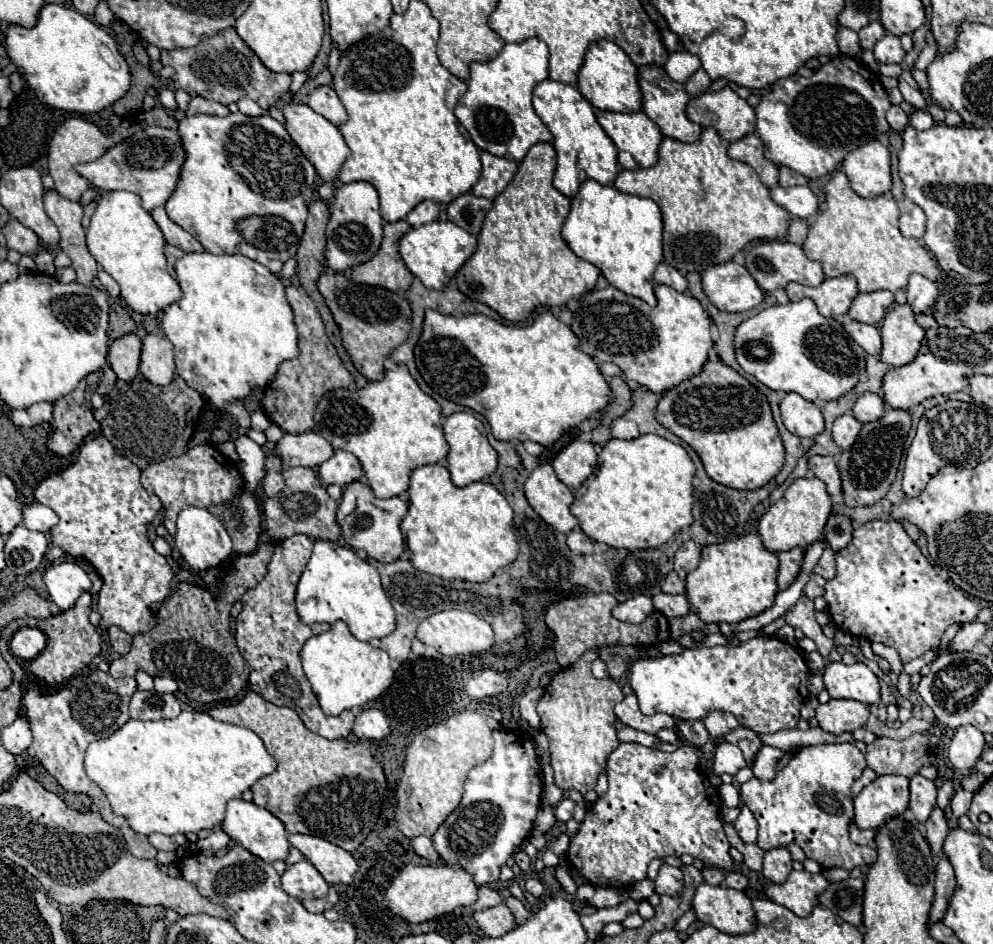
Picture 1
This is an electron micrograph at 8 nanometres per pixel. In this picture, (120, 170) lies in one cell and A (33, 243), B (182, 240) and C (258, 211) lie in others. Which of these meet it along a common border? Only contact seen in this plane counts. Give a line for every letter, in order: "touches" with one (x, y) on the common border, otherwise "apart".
A: apart
B: touches (157, 207)
C: touches (181, 166)

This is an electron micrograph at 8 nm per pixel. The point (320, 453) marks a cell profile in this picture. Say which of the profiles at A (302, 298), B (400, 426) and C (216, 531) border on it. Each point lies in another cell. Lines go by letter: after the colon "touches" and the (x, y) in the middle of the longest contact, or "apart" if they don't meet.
A: touches (299, 433)
B: touches (325, 438)
C: apart

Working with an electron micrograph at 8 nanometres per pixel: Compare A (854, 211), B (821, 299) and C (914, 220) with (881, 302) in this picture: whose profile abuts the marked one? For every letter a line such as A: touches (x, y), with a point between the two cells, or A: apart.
A: touches (877, 289)
B: touches (851, 304)
C: apart

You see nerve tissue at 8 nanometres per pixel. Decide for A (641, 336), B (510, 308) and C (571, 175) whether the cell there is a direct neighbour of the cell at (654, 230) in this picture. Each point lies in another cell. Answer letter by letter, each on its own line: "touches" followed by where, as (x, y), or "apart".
A: touches (638, 297)
B: touches (569, 246)
C: touches (597, 181)

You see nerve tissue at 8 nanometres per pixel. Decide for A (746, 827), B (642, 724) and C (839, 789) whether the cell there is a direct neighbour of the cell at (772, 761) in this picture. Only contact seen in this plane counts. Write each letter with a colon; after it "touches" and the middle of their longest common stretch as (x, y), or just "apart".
A: apart
B: apart
C: touches (765, 781)

